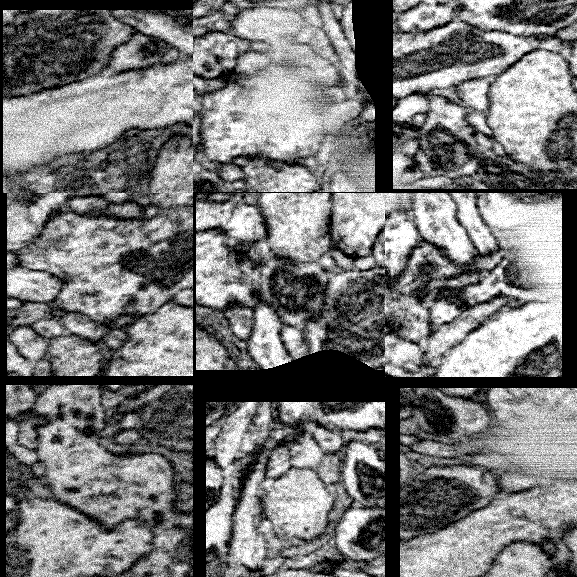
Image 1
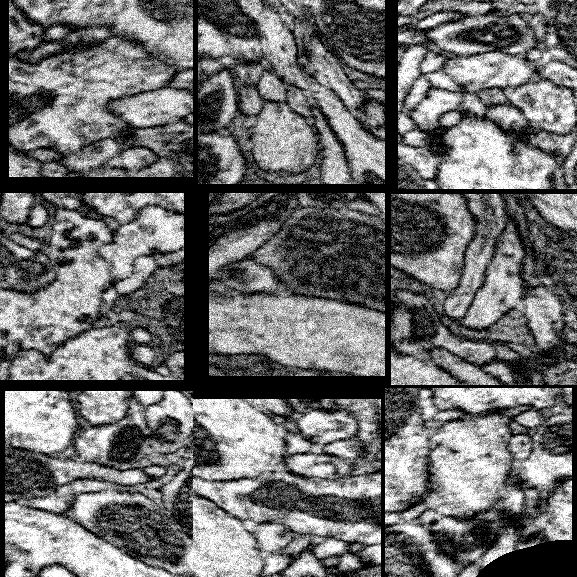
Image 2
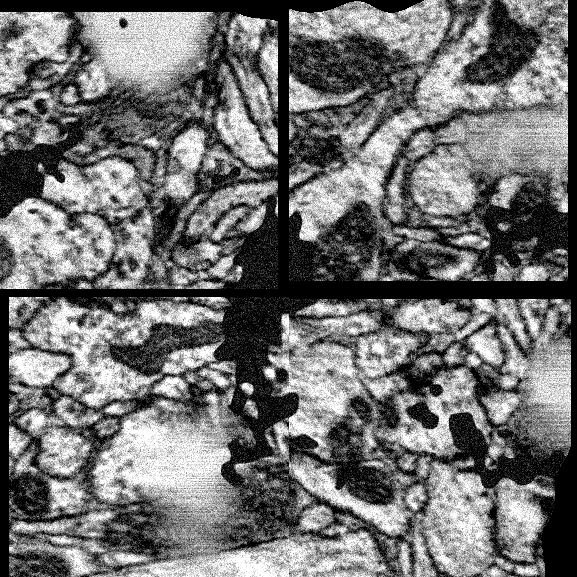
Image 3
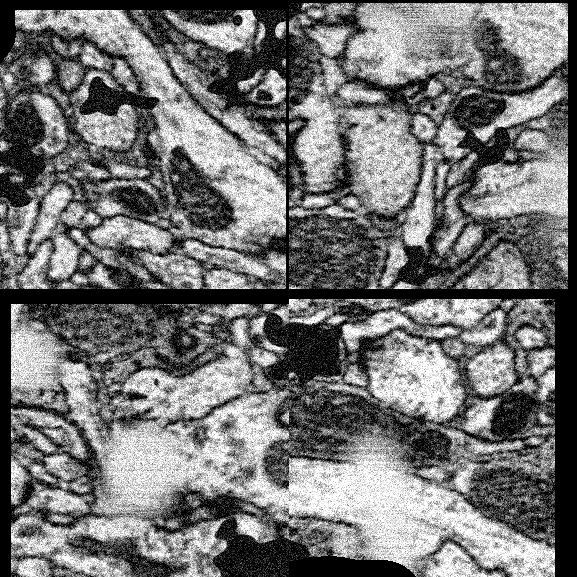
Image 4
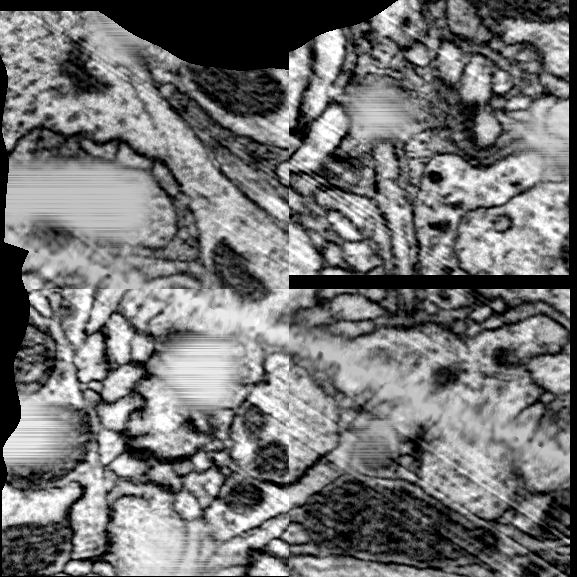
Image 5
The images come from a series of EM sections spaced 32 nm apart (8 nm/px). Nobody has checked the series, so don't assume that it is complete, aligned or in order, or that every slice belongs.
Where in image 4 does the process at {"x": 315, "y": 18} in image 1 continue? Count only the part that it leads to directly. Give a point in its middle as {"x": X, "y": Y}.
{"x": 73, "y": 216}

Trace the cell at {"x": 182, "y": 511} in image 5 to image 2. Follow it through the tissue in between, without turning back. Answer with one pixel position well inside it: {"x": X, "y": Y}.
{"x": 520, "y": 444}

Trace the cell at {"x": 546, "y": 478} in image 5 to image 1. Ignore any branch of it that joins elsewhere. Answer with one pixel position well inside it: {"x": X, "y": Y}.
{"x": 75, "y": 362}

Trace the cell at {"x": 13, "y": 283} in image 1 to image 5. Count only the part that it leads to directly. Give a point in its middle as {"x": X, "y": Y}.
{"x": 560, "y": 374}

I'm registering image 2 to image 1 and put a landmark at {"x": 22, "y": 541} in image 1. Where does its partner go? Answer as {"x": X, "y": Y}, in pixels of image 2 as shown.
{"x": 126, "y": 371}

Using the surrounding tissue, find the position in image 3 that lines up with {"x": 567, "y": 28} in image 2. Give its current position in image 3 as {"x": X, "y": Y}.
{"x": 359, "y": 249}

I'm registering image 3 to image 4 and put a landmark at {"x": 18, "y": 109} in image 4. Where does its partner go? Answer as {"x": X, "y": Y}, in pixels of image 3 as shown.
{"x": 537, "y": 188}

